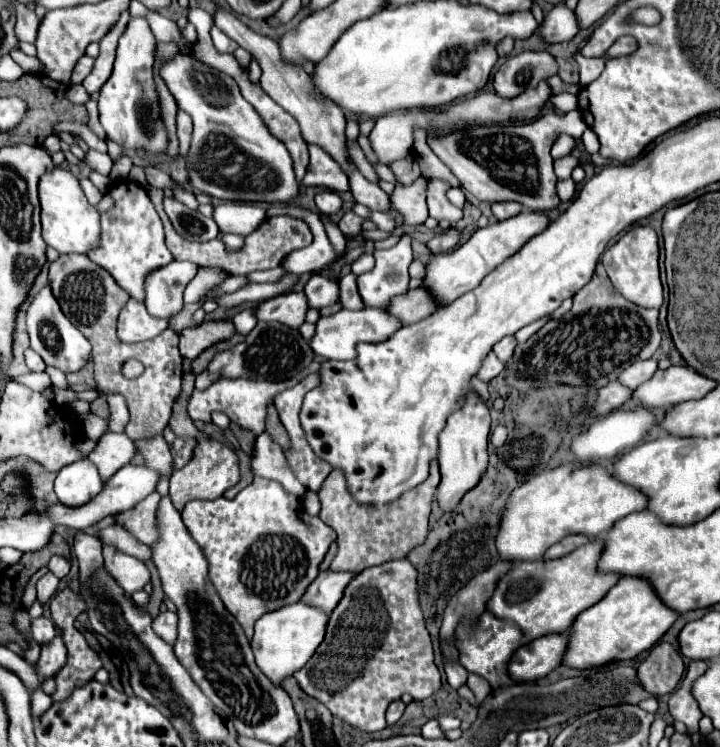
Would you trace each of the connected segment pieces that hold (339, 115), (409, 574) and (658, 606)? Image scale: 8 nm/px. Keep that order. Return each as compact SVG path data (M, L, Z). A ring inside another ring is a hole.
M218 9L214 13L214 25L220 27L230 39L234 39L240 47L244 47L250 55L254 55L258 59L258 63L262 67L262 77L260 77L262 89L266 89L266 93L270 97L274 97L274 101L278 101L278 105L284 107L298 121L304 141L322 147L334 161L338 159L344 173L348 173L350 165L354 165L354 161L352 161L352 157L348 153L348 145L346 145L346 115L344 115L344 111L340 107L324 101L320 95L316 95L316 89L312 87L310 75L302 67L282 61L276 41L252 31L250 27L240 23L240 19L236 15L232 15L230 11L224 11L224 9Z
M408 559L386 561L352 577L342 601L336 605L328 619L322 645L294 677L310 697L318 699L342 721L362 731L384 729L384 713L388 705L394 699L400 699L404 693L410 693L416 701L422 701L440 689L440 671L434 665L432 641L424 627L422 611L416 597L416 569L410 565Z
M624 577L598 603L574 619L562 665L570 669L592 669L610 661L636 659L642 651L648 651L656 645L674 619L676 613L656 597L646 581L640 577Z

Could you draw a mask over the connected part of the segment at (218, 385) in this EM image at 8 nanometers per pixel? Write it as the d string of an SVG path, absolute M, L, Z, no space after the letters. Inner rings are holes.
M313 361L307 368L296 373L290 381L250 381L250 379L244 379L244 377L238 377L238 379L222 377L206 390L194 391L194 395L190 399L190 405L188 405L188 413L190 413L190 418L193 421L210 423L212 411L226 409L226 415L231 421L235 420L242 429L246 429L254 435L260 435L264 431L264 417L266 417L268 401L272 401L276 393L296 385L300 379L304 379L311 373L317 373L319 369L320 363Z

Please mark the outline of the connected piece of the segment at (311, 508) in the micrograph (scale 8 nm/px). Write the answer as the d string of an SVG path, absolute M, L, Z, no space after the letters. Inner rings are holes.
M306 491L306 495L302 497L302 503L304 503L306 513L310 513L310 515L318 515L320 513L320 501L318 501L318 495L316 493Z

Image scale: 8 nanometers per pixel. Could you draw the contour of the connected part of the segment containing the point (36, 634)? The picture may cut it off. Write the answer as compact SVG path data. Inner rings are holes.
M36 617L32 619L32 637L36 643L46 643L56 635L56 627L48 617Z

